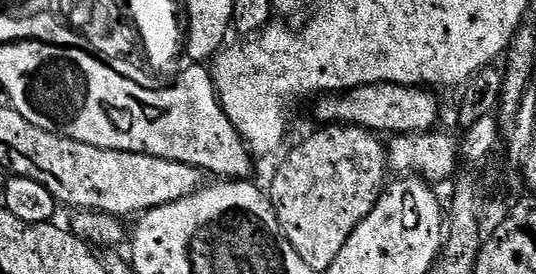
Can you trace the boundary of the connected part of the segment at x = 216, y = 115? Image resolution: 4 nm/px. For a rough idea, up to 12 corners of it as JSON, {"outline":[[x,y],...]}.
{"outline":[[192,64],[155,82],[90,66],[72,139],[251,179],[253,155]]}

